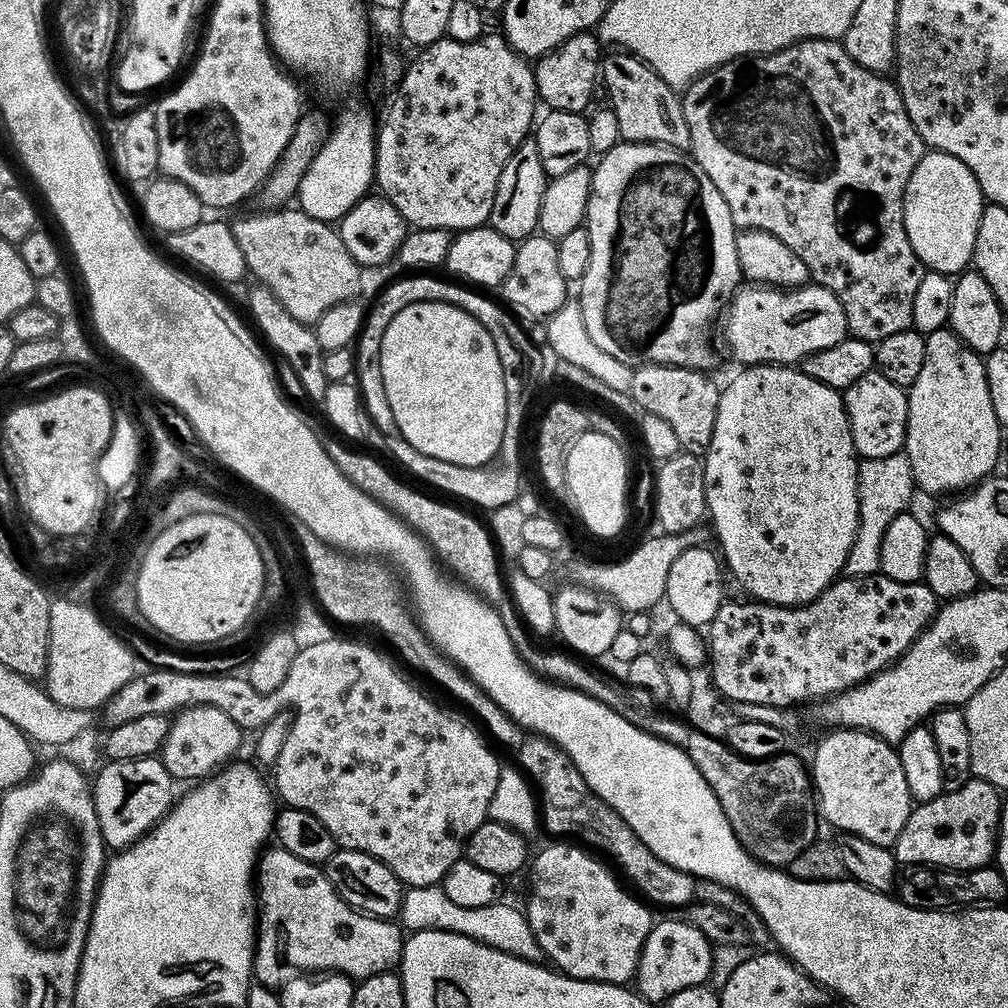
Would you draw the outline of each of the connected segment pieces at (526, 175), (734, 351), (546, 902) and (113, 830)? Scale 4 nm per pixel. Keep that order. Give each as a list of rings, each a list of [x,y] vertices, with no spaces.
[[[525,142],[516,148],[498,178],[498,190],[494,194],[494,206],[488,219],[490,227],[513,242],[519,242],[533,235],[540,222],[540,207],[549,179],[544,172],[542,158],[535,143]]]
[[[807,283],[799,288],[777,288],[775,286],[744,286],[733,295],[732,299],[726,305],[726,311],[722,316],[722,324],[724,320],[724,344],[728,347],[728,352],[737,360],[737,365],[751,366],[753,364],[783,364],[785,366],[799,365],[810,354],[814,354],[818,350],[826,350],[826,346],[834,346],[834,342],[842,342],[844,337],[848,335],[848,327],[846,326],[846,314],[842,310],[842,306],[838,302],[838,298],[834,298],[834,294],[830,290],[821,288],[820,285]]]
[[[552,843],[556,844],[546,845],[530,860],[532,877],[528,880],[526,915],[530,930],[534,930],[534,938],[538,938],[538,946],[542,946],[545,957],[549,961],[552,959],[551,963],[566,976],[573,976],[576,980],[596,980],[599,984],[627,985],[636,975],[640,951],[654,923],[654,916],[648,913],[649,905],[633,895],[619,879],[616,881],[608,873],[607,863],[599,864],[590,853],[583,852],[588,850],[575,843]]]
[[[147,756],[137,760],[108,760],[105,768],[97,774],[92,784],[92,801],[94,810],[98,814],[98,826],[109,849],[119,850],[127,848],[140,836],[144,836],[150,829],[167,814],[174,803],[172,775],[166,770],[163,760],[156,756]]]

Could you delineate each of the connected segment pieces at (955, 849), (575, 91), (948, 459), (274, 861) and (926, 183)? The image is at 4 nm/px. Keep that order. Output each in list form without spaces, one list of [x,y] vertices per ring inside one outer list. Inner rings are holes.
[[[970,779],[966,782],[966,786],[958,786],[958,790],[950,790],[949,792],[941,792],[938,798],[934,798],[925,804],[916,804],[912,809],[912,813],[908,816],[906,826],[902,826],[902,834],[898,834],[894,845],[894,855],[901,865],[905,864],[931,864],[933,868],[947,868],[953,872],[961,872],[962,870],[970,870],[971,868],[985,867],[995,857],[996,854],[996,838],[1000,831],[1000,805],[1002,803],[1001,793],[994,785],[988,784],[985,780]]]
[[[591,31],[574,34],[566,42],[562,42],[553,52],[535,61],[536,95],[541,101],[548,103],[553,112],[579,112],[592,100],[592,91],[601,79],[602,63],[601,41]]]
[[[948,326],[927,333],[924,341],[926,342],[926,362],[922,362],[922,370],[918,373],[918,378],[914,378],[914,382],[906,390],[908,393],[908,421],[906,422],[906,434],[904,435],[902,451],[910,462],[912,478],[915,487],[919,491],[921,488],[924,492],[952,492],[948,494],[960,494],[997,471],[996,463],[1000,460],[1000,435],[1002,435],[1002,429],[998,418],[994,418],[994,406],[990,406],[990,386],[986,386],[984,356],[964,344],[962,338],[958,338],[958,334],[953,332],[951,327]]]
[[[272,847],[258,860],[258,939],[254,945],[254,972],[259,983],[279,985],[282,980],[280,963],[284,959],[304,974],[339,972],[341,976],[350,976],[356,982],[399,965],[405,941],[399,923],[382,916],[368,916],[352,908],[334,890],[334,886],[330,886],[323,867],[302,862],[302,858],[294,858],[294,854],[282,847]]]
[[[925,151],[914,166],[904,195],[904,221],[910,246],[925,269],[945,274],[959,274],[971,265],[974,234],[986,201],[974,174],[958,158],[945,152]]]

